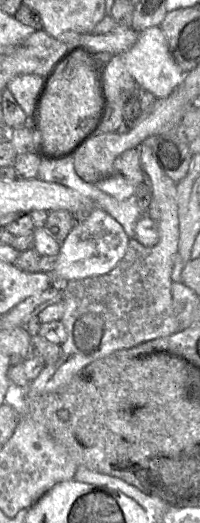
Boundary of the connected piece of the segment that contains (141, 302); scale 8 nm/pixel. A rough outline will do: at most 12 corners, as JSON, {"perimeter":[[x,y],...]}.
{"perimeter":[[138,146],[156,245],[64,285],[55,393],[90,363],[180,330],[176,183]]}

